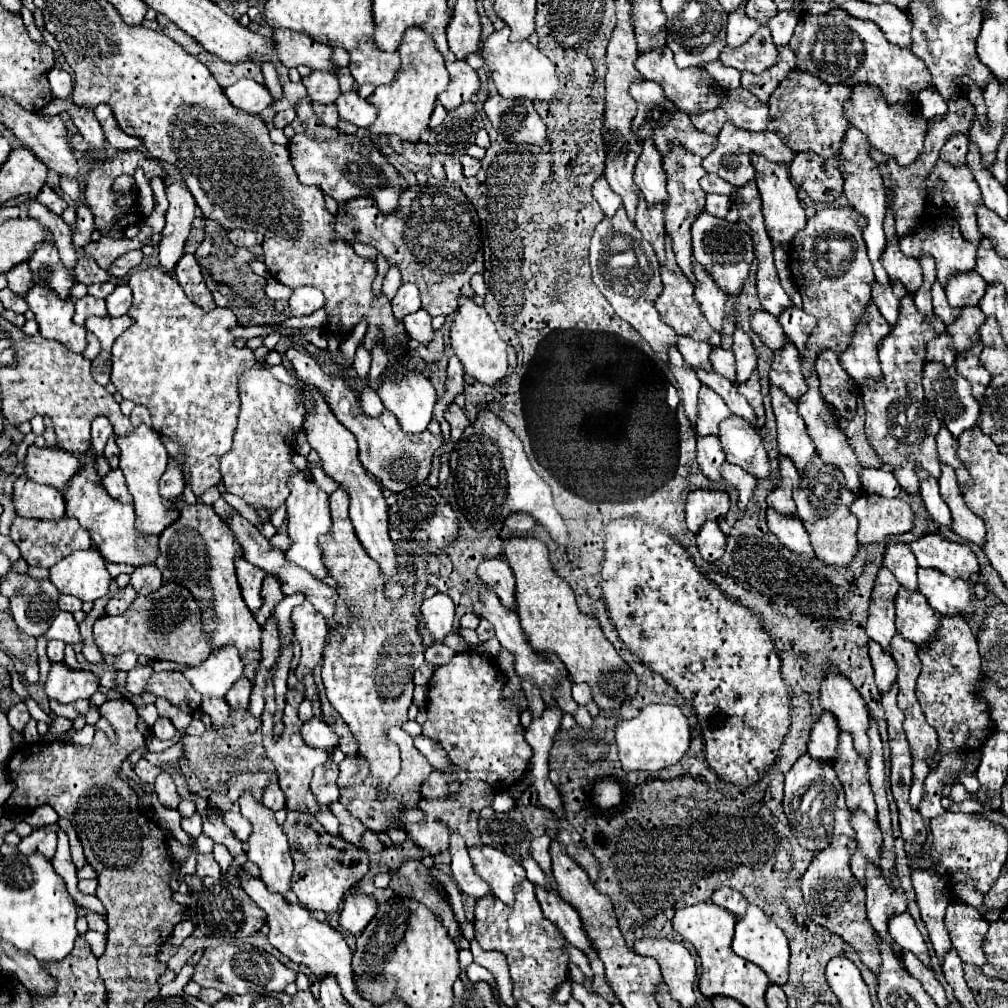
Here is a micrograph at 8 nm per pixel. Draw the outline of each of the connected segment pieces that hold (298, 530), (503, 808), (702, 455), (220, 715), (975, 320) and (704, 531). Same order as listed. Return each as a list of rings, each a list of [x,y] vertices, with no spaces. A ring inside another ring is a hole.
[[[298,470],[296,476],[288,478],[290,496],[286,500],[288,506],[288,536],[292,538],[292,548],[286,552],[286,558],[300,568],[310,570],[314,578],[328,576],[324,564],[322,564],[322,552],[318,548],[318,536],[330,532],[330,508],[328,508],[328,494],[320,490],[312,478],[312,470]]]
[[[506,792],[498,794],[496,800],[494,800],[494,804],[492,804],[492,808],[494,808],[496,812],[508,812],[512,806],[514,806],[514,798],[512,798],[510,794],[506,794]]]
[[[698,436],[696,438],[696,460],[710,480],[720,480],[720,466],[726,460],[724,450],[720,448],[718,436]]]
[[[202,696],[202,710],[212,718],[214,724],[224,724],[228,714],[230,714],[230,708],[228,708],[228,702],[226,700],[208,700],[208,696]]]
[[[962,308],[960,310],[960,318],[956,318],[956,322],[948,326],[948,334],[952,336],[952,342],[954,342],[958,354],[962,354],[966,348],[970,348],[976,342],[978,326],[984,320],[986,320],[986,316],[980,312],[980,308]]]
[[[708,522],[696,534],[696,546],[706,562],[716,562],[724,554],[726,536],[722,534],[722,530],[718,528],[716,522]]]

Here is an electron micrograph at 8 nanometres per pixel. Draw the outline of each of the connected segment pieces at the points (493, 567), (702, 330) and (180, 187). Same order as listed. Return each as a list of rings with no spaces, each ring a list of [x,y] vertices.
[[[488,558],[482,560],[478,566],[478,576],[482,582],[486,582],[506,606],[516,606],[514,598],[514,574],[506,560]]]
[[[666,236],[666,260],[664,264],[660,266],[660,272],[662,272],[662,284],[664,284],[664,290],[662,294],[656,298],[656,310],[660,314],[660,320],[664,324],[668,324],[670,328],[674,328],[676,334],[682,334],[682,336],[690,336],[694,340],[704,340],[712,346],[720,346],[720,334],[708,324],[706,316],[702,314],[700,306],[696,304],[696,298],[694,298],[694,286],[692,282],[682,274],[680,266],[676,264],[676,258],[674,258],[674,252],[672,252],[672,240],[668,240]]]
[[[180,182],[170,184],[166,188],[166,196],[168,196],[170,208],[166,212],[166,226],[162,230],[158,258],[160,258],[160,266],[166,272],[172,272],[178,260],[184,256],[184,246],[194,220],[196,200],[188,192],[188,188]]]

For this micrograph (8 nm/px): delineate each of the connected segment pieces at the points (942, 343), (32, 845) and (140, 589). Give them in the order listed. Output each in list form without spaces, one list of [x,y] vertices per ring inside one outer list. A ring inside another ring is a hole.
[[[940,334],[936,336],[936,340],[930,340],[928,342],[928,348],[926,348],[926,360],[932,362],[942,362],[944,366],[950,366],[954,364],[954,358],[956,358],[956,352],[952,352],[952,348],[948,348],[948,336]]]
[[[34,830],[30,836],[22,838],[22,842],[18,844],[18,850],[22,854],[34,854],[40,852],[44,854],[48,860],[52,860],[54,852],[56,852],[56,832],[54,830]]]
[[[144,564],[134,570],[130,584],[138,594],[148,596],[150,592],[156,592],[162,586],[162,574],[154,564]]]

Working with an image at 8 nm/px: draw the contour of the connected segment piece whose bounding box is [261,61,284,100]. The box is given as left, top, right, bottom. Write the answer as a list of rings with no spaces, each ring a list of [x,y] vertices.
[[[264,62],[262,64],[262,72],[264,75],[264,83],[270,91],[272,97],[275,100],[283,98],[284,94],[282,87],[278,82],[277,71],[271,62]]]

